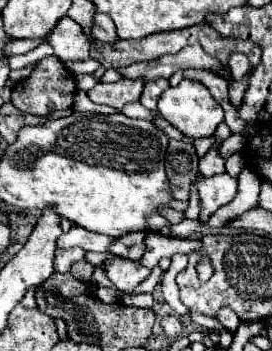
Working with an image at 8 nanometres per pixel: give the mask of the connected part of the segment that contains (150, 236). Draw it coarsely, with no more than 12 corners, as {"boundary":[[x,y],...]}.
{"boundary":[[147,233],[141,263],[153,269],[163,257],[201,249],[197,239]]}

